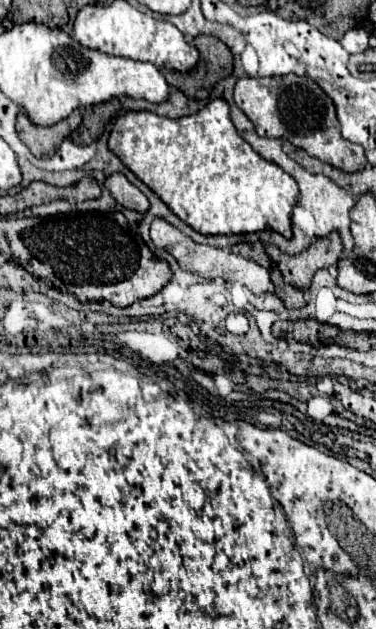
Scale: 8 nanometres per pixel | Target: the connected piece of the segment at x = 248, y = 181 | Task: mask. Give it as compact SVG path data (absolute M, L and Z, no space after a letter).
M214 99L196 115L178 119L160 117L150 111L126 111L116 121L108 147L170 207L174 215L202 235L240 235L270 229L286 239L292 239L292 209L298 203L298 185L282 167L262 159L236 133L228 115L228 103L224 99Z

